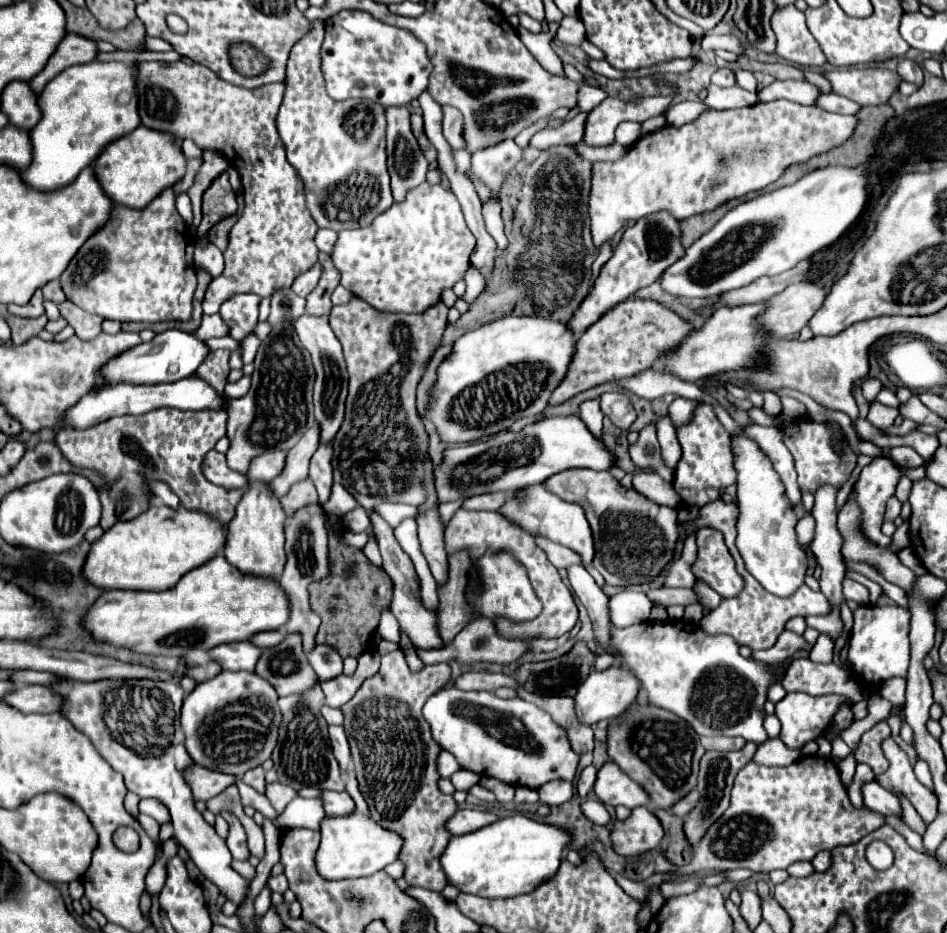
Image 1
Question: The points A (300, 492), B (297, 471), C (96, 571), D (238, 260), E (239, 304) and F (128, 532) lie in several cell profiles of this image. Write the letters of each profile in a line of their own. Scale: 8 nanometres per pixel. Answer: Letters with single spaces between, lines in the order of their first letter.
A
B
C F
D
E

